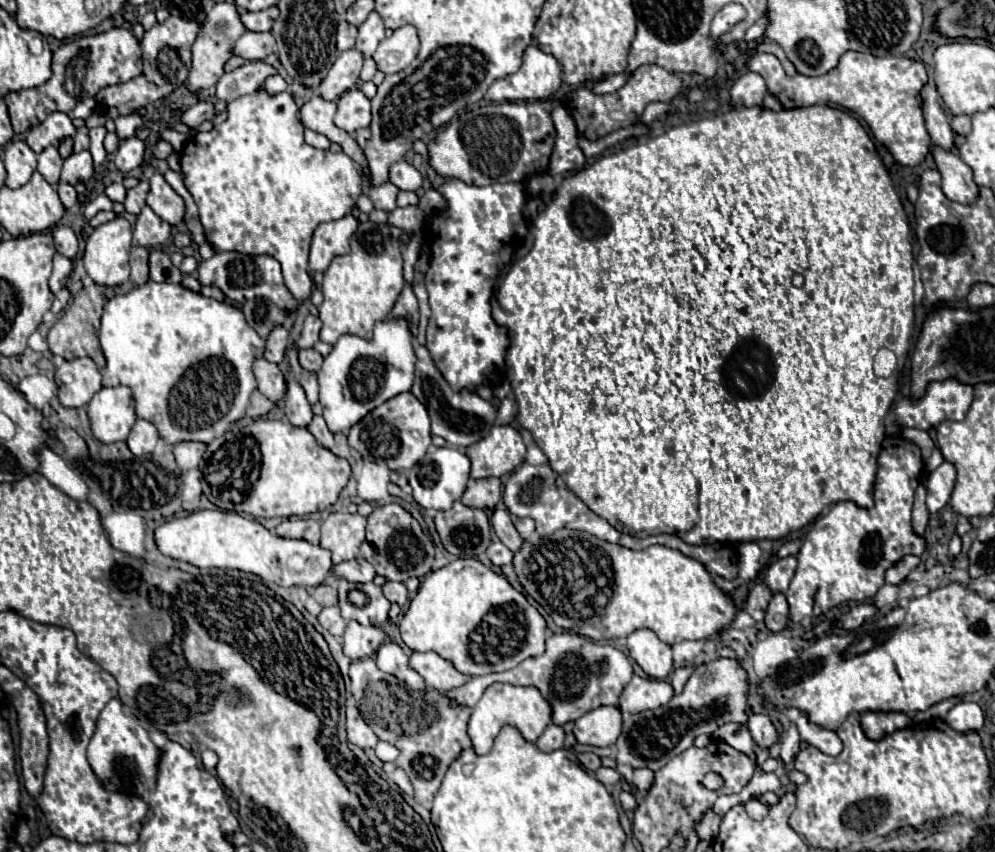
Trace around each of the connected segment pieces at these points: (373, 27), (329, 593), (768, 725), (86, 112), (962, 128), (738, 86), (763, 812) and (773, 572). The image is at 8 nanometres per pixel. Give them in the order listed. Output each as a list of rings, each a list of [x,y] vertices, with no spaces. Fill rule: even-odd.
[[[372,11],[368,15],[368,19],[358,27],[358,39],[356,39],[356,49],[366,57],[372,57],[372,53],[376,51],[378,43],[384,39],[384,23],[382,17]]]
[[[318,585],[312,589],[312,597],[322,605],[322,607],[328,607],[328,605],[338,605],[338,597],[334,593],[332,587],[328,585]]]
[[[750,715],[746,725],[750,729],[750,735],[752,735],[754,743],[760,749],[770,749],[778,741],[778,731],[774,729],[768,715]]]
[[[88,97],[88,99],[84,99],[84,101],[80,101],[76,105],[76,109],[72,111],[72,115],[74,117],[80,117],[80,119],[86,119],[86,117],[90,117],[94,113],[94,109],[96,109],[96,101]]]
[[[958,115],[952,119],[952,129],[960,135],[968,135],[970,133],[970,117],[968,115]]]
[[[752,71],[742,75],[730,89],[732,101],[740,107],[754,107],[754,105],[762,107],[762,101],[766,95],[768,95],[768,89],[764,79]]]
[[[750,797],[750,799],[744,801],[742,805],[744,805],[746,813],[748,813],[754,821],[762,821],[762,819],[768,815],[768,809],[770,809],[766,803],[758,801],[758,797]]]
[[[786,557],[786,559],[776,559],[770,563],[764,583],[772,593],[786,593],[788,583],[794,577],[796,571],[796,557]]]

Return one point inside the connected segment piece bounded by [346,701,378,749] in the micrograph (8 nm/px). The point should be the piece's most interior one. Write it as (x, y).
(359, 733)

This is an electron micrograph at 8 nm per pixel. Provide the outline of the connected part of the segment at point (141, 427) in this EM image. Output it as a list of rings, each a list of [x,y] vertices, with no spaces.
[[[138,419],[128,435],[128,447],[134,455],[146,455],[152,453],[158,443],[158,429],[144,419]]]

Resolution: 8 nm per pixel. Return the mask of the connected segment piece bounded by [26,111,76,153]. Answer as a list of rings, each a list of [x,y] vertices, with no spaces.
[[[56,111],[56,113],[50,113],[44,123],[40,123],[38,127],[32,127],[28,131],[26,143],[34,153],[40,153],[50,145],[58,147],[62,139],[74,137],[74,135],[76,135],[76,127],[72,125],[70,117],[66,113]]]

